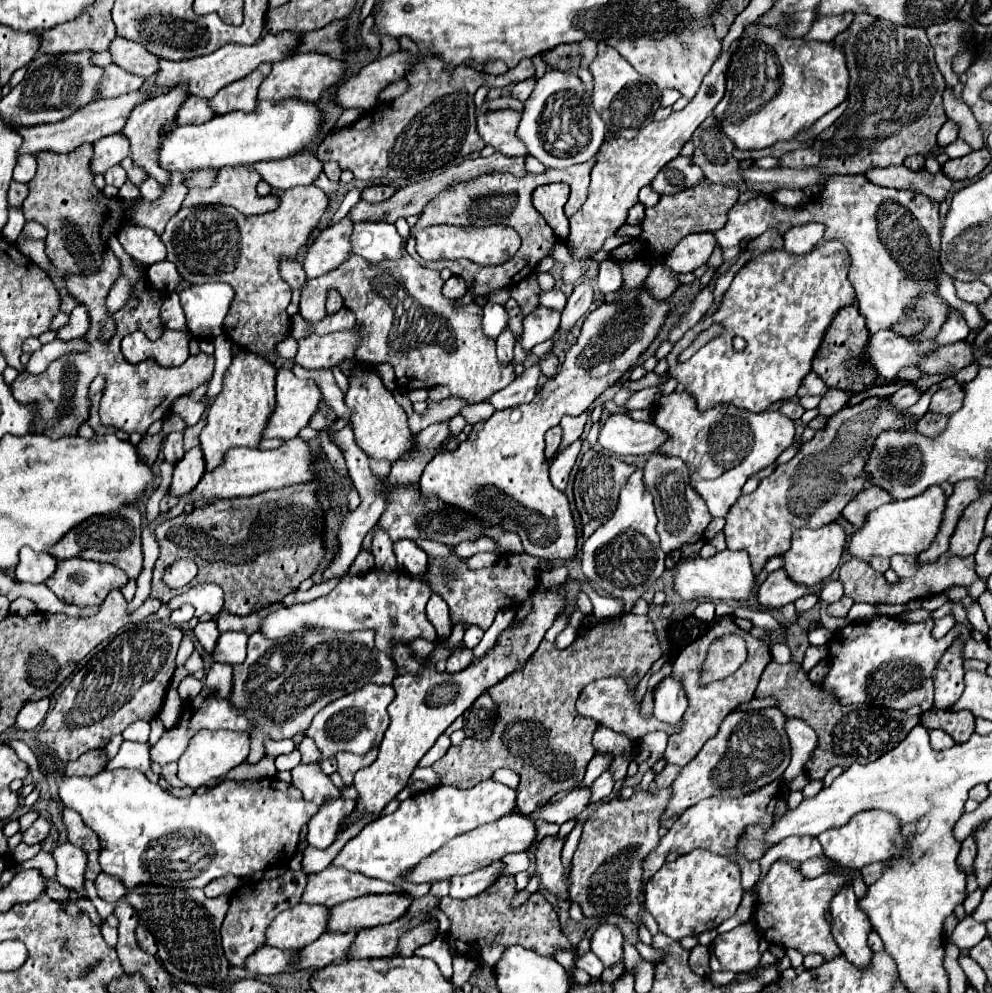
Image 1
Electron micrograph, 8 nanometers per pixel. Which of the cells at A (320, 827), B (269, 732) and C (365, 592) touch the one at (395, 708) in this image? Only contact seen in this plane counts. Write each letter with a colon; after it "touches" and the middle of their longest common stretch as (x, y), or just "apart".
A: touches (348, 816)
B: touches (397, 669)
C: touches (412, 642)

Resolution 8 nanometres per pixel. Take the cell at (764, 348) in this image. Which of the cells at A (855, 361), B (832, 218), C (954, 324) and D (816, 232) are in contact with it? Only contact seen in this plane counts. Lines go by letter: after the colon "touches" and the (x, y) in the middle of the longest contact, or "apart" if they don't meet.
A: touches (827, 330)
B: touches (849, 266)
C: apart
D: touches (804, 252)

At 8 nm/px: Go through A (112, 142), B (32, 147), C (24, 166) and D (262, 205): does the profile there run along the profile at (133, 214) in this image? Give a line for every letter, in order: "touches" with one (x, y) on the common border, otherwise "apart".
A: touches (91, 160)
B: touches (65, 152)
C: touches (36, 168)
D: touches (184, 198)

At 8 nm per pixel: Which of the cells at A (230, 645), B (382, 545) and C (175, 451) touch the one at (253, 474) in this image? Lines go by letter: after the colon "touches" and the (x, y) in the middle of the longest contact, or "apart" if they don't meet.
A: apart
B: apart
C: apart

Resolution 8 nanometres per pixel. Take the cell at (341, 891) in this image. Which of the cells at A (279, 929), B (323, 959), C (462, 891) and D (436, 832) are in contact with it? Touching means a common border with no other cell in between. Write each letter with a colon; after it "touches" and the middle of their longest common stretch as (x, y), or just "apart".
A: touches (316, 903)
B: apart
C: apart
D: touches (368, 876)

